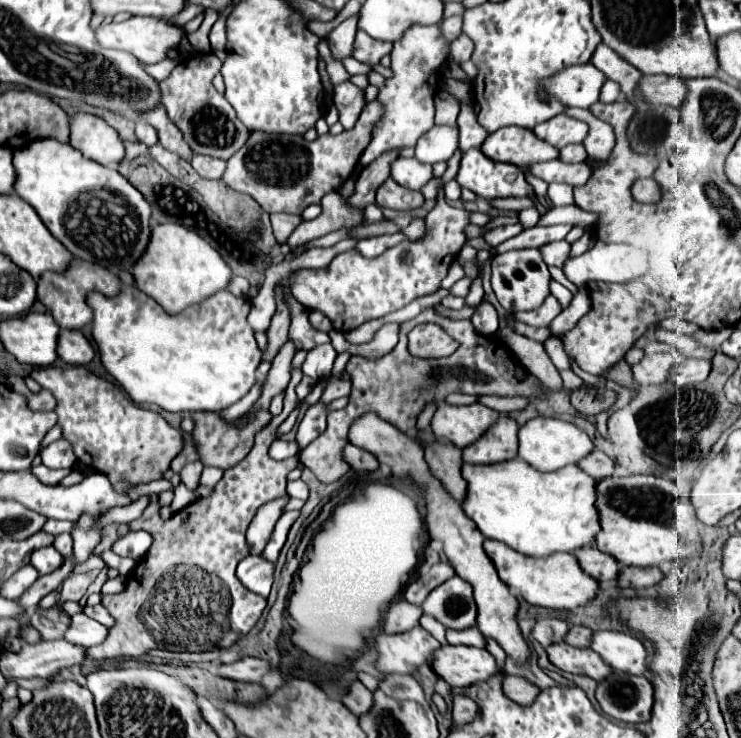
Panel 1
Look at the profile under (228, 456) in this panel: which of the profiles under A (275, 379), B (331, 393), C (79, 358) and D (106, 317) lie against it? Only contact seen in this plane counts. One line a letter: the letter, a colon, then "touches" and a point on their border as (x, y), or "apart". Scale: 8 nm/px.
A: touches (250, 422)
B: apart
C: apart
D: touches (204, 412)

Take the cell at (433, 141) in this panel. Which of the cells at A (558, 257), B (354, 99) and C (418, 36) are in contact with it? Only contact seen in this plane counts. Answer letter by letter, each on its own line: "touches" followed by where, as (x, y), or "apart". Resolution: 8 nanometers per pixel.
A: apart
B: apart
C: touches (422, 134)

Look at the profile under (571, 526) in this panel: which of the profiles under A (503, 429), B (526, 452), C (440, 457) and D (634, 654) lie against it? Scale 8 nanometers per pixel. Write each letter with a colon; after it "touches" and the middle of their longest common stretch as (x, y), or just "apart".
A: touches (491, 464)
B: touches (544, 471)
C: touches (466, 483)
D: apart

